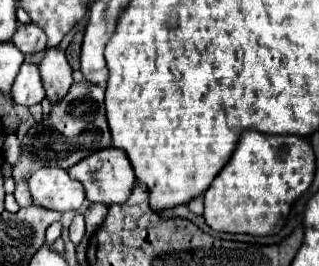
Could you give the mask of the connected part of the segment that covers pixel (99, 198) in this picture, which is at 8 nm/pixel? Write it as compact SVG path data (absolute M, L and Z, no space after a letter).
M109 147L109 149L101 149L89 157L85 157L83 161L79 161L77 165L73 165L69 169L69 175L77 181L83 183L85 187L85 195L91 203L103 203L103 205L111 205L111 203L123 203L133 185L135 185L135 173L131 169L131 163L125 155L125 151Z

